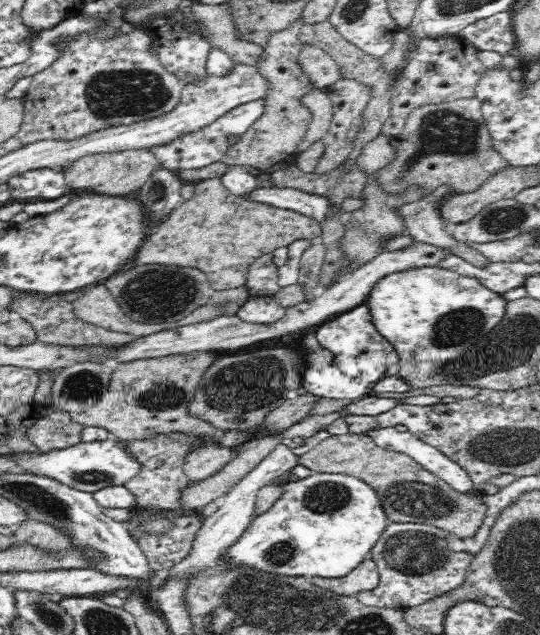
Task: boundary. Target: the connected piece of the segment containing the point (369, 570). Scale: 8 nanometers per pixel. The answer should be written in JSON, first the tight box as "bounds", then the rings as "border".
{"bounds":[308,557,380,596],"border":[[[371,557],[357,565],[346,577],[335,580],[317,577],[308,579],[313,585],[331,591],[339,596],[355,596],[365,591],[372,591],[379,586],[380,576],[377,564]]]}

